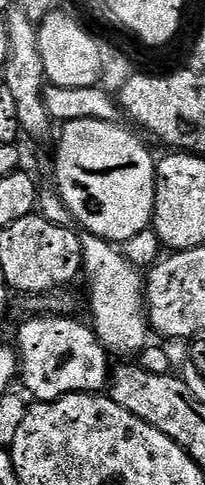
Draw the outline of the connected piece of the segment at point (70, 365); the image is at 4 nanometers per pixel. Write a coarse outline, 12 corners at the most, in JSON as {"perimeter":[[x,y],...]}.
{"perimeter":[[32,315],[18,373],[36,401],[110,385],[91,324]]}

